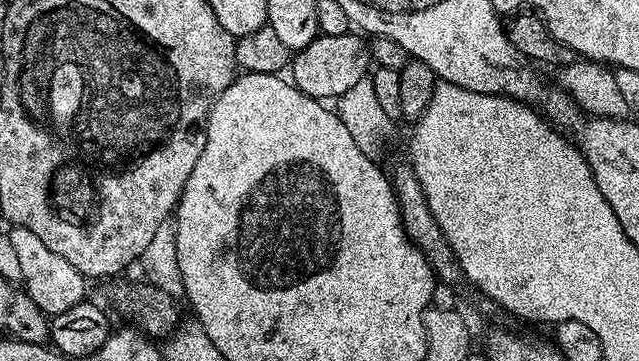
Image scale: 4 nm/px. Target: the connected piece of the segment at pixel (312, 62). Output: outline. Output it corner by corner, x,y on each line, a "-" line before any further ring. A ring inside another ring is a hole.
352,32
345,36
320,34
304,50
298,51
292,57
289,78
296,88
310,98
338,100
355,84
366,79
372,66
371,47
362,33

